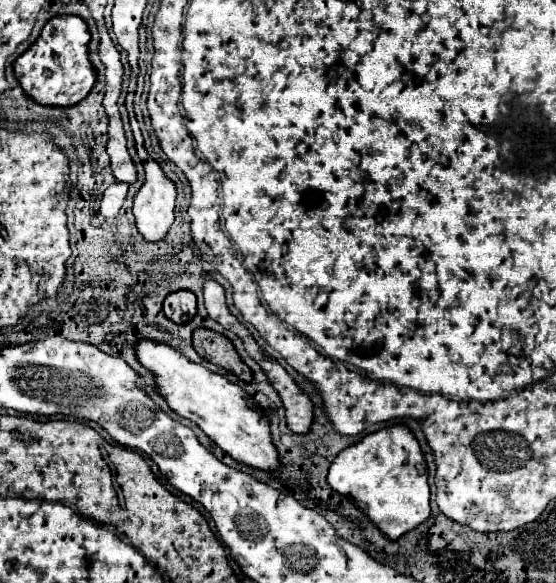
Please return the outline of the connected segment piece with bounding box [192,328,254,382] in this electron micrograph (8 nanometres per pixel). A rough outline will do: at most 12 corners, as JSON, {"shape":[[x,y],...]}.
{"shape":[[194,330],[194,350],[244,382],[254,380],[226,336]]}

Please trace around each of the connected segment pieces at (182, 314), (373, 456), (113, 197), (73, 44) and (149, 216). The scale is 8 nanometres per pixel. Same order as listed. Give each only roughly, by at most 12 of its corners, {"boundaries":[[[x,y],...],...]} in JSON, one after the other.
{"boundaries":[[[190,290],[166,296],[164,314],[186,324],[196,314],[196,296]],[[406,424],[366,434],[328,484],[388,538],[430,516],[422,448]],[[112,184],[104,196],[100,214],[112,220],[124,204],[128,186]],[[76,14],[46,22],[14,62],[30,98],[72,106],[96,84]],[[144,160],[134,198],[138,232],[158,242],[174,222],[176,184]]]}

